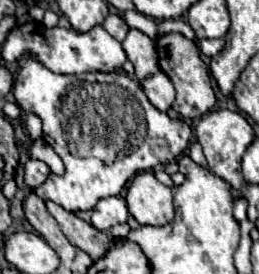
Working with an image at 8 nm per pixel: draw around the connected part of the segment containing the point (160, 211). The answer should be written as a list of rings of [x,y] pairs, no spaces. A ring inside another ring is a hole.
[[[153,172],[137,174],[125,194],[127,208],[139,224],[163,226],[175,216],[173,190],[163,186]]]

